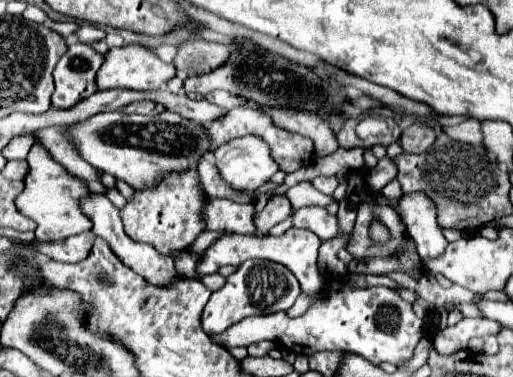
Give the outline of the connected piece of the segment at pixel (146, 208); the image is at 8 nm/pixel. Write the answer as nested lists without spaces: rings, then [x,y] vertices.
[[[193,166],[193,170],[185,170],[185,174],[169,174],[169,178],[165,178],[161,186],[153,186],[153,190],[149,190],[149,186],[145,186],[145,190],[133,190],[133,196],[119,210],[119,214],[129,238],[151,244],[157,252],[172,257],[175,252],[189,250],[197,234],[205,232],[205,202],[197,166]]]

